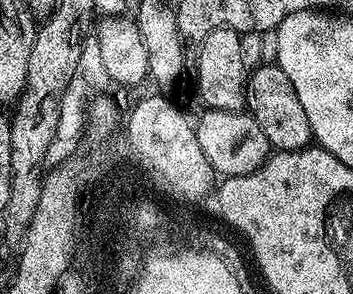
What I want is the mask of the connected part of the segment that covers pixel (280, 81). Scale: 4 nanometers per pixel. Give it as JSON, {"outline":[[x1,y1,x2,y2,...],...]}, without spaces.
{"outline":[[262,62,246,79,246,110,258,121,262,133,266,133,269,148,276,151,300,151,313,142,310,121,306,121,306,109,290,85,290,77,282,73,277,63]]}

